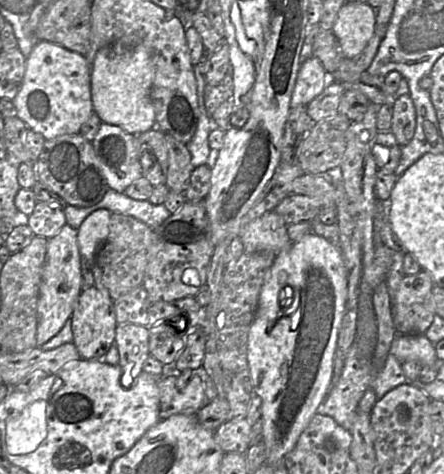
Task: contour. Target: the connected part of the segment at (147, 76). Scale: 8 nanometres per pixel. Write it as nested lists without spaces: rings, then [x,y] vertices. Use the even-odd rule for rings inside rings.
[[[142,47],[101,48],[90,66],[93,110],[101,123],[119,126],[133,135],[156,127],[155,109],[150,98],[152,82],[153,72],[148,62],[148,54]]]

